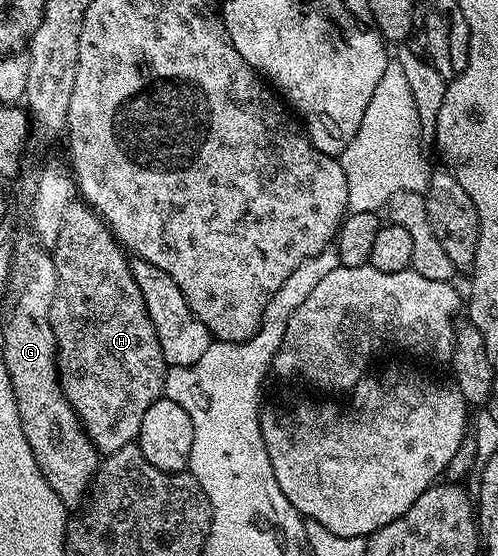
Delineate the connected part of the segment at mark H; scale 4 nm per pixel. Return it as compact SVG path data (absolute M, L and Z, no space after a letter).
M81 200L67 204L63 228L59 228L59 240L51 247L51 253L57 273L57 287L49 315L51 328L55 332L57 375L61 390L81 419L89 441L102 455L108 456L136 439L147 408L162 397L167 367L159 348L159 336L155 336L151 316L147 316L147 304L143 304L143 292L139 292L139 284L135 284L126 251L92 206Z

